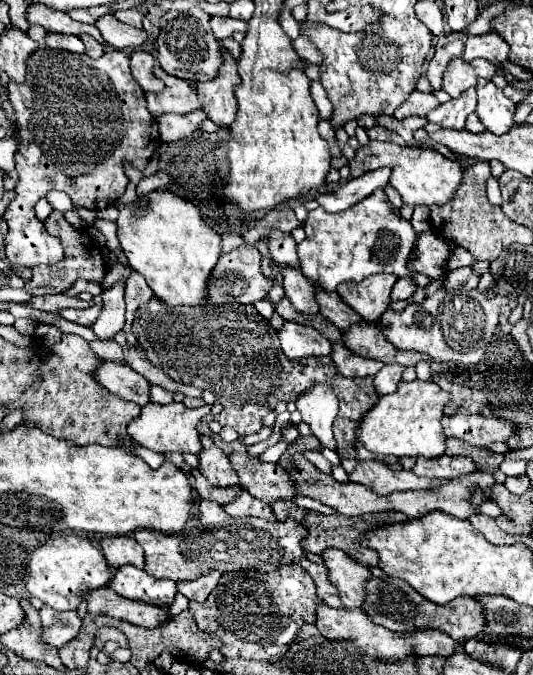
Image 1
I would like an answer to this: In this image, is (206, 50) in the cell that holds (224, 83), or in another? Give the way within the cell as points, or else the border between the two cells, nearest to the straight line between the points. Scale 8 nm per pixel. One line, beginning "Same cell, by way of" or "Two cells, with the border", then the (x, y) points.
Two cells, with the border (194, 84), (197, 80), (209, 81), (210, 79), (217, 77), (219, 68), (221, 68), (223, 63), (221, 47)

